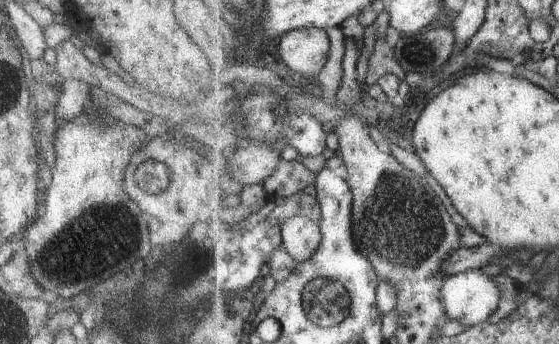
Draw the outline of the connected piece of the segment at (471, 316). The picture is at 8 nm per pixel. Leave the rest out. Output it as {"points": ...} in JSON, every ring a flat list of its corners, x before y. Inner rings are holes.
{"points":[[469,269,444,280,442,298,448,312,447,320,456,320,470,327,486,321,497,310,501,291,493,276,483,273,483,270]]}

